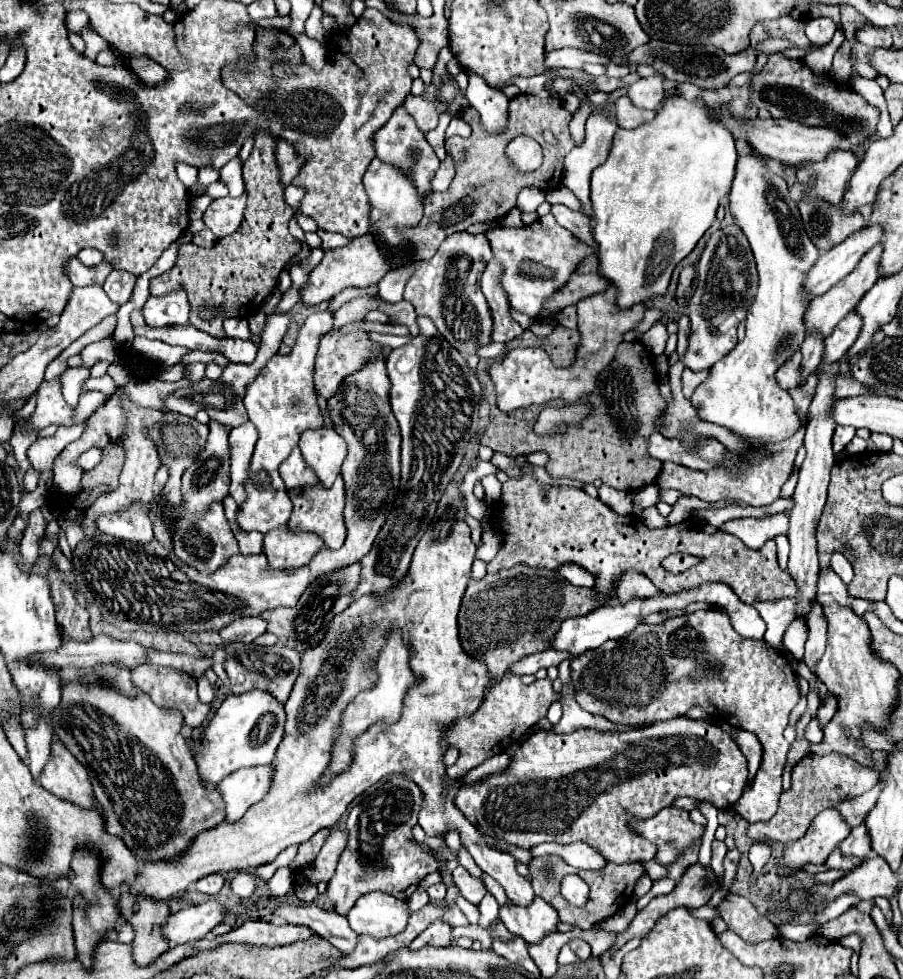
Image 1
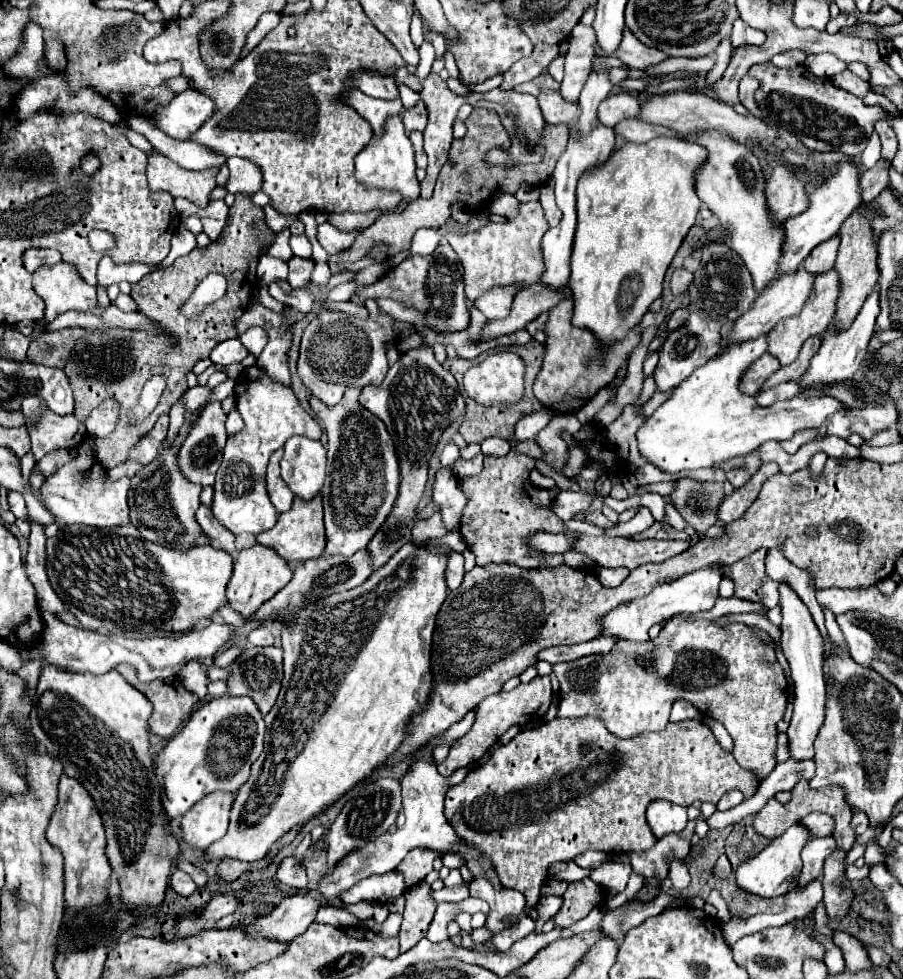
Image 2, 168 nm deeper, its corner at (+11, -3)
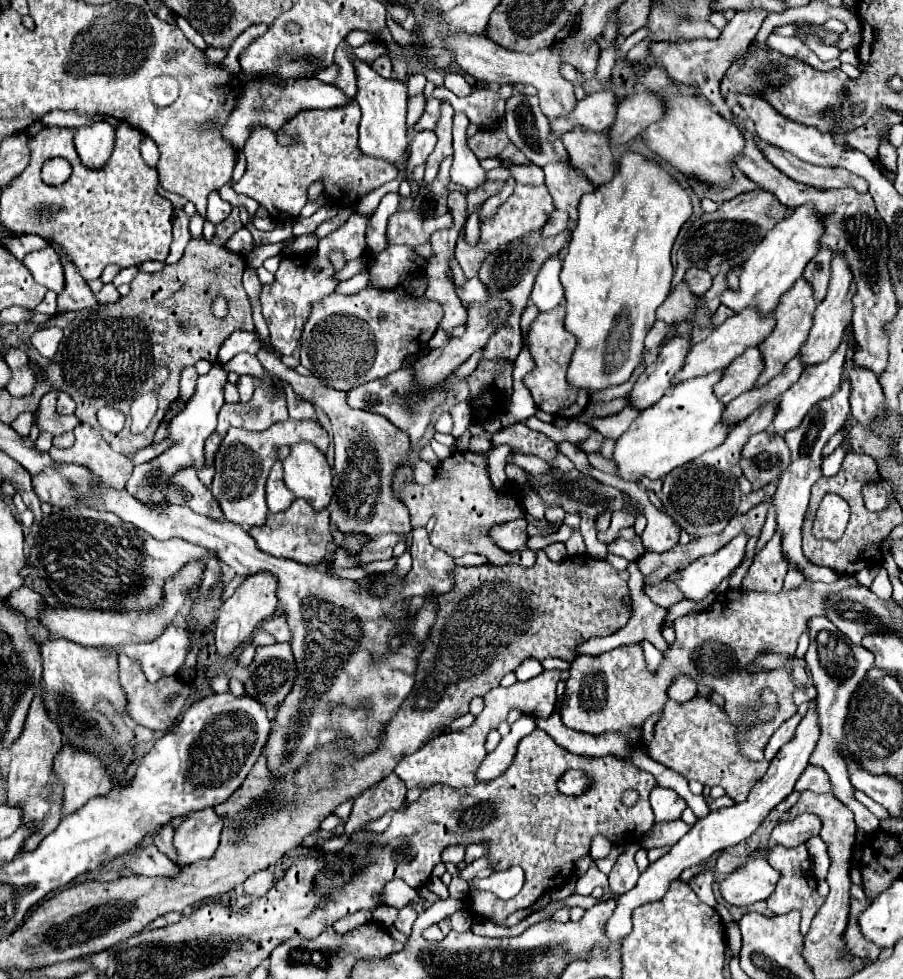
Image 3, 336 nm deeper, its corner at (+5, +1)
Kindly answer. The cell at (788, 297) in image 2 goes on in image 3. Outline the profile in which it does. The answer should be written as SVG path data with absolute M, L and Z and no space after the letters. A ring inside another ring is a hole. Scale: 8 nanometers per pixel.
M741 312L741 314L735 314L731 318L727 318L719 328L715 328L715 332L711 332L705 340L697 342L691 346L689 354L685 356L685 364L683 368L675 374L673 378L673 384L679 384L679 382L685 382L689 378L697 378L697 376L705 376L705 374L711 374L715 370L721 370L725 368L735 356L743 354L745 348L749 346L759 346L759 342L763 342L771 328L775 326L775 320L773 320L773 314L771 316L755 316L755 312Z

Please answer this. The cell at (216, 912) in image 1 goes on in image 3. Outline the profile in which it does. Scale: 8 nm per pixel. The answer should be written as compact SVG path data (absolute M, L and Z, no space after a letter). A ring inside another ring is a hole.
M259 870L259 872L255 872L253 876L249 876L249 878L245 880L243 890L245 890L247 894L259 898L259 896L263 896L263 894L273 886L273 882L275 882L275 876L273 876L271 870Z

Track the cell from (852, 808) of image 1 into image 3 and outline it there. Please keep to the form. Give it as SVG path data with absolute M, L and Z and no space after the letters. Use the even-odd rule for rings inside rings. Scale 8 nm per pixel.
M799 814L793 820L779 822L771 832L771 842L785 848L795 848L807 842L811 836L817 836L821 830L821 820L811 814Z

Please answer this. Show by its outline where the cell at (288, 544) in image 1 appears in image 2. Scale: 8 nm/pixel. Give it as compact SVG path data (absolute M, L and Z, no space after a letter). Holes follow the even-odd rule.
M261 544L243 548L235 556L235 568L233 568L233 576L229 580L229 588L227 588L229 606L233 610L241 612L243 616L249 616L249 612L255 612L265 600L273 598L285 584L289 584L291 578L293 578L293 568L289 566L287 560L277 556L277 552L273 548L267 548Z

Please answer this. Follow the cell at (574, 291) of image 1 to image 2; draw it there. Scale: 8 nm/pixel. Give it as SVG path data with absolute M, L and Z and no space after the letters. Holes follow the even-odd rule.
M531 284L529 288L519 290L513 300L511 314L505 320L489 320L483 328L483 338L491 340L491 338L497 338L503 334L513 334L517 330L523 330L541 312L551 310L569 294L571 294L569 286L555 290L555 288L547 288L543 284Z

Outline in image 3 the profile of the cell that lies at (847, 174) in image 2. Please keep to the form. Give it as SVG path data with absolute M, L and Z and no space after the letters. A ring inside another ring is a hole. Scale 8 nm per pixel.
M799 206L793 214L785 216L755 248L755 252L741 264L739 290L725 290L721 302L739 314L745 308L755 308L759 316L767 316L779 302L779 296L801 278L807 262L819 252L819 236L823 234L823 224L817 212L807 206Z

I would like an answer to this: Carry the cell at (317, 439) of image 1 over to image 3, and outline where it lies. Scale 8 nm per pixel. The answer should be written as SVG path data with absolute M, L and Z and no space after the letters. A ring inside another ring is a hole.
M295 444L283 468L285 484L295 498L307 500L317 512L329 506L333 496L333 474L323 452L313 444Z

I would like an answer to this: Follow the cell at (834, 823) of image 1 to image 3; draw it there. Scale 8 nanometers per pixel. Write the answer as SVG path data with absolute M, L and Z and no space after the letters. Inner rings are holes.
M763 848L749 858L747 866L731 872L719 884L719 892L723 900L731 906L749 906L757 900L767 900L767 896L775 890L775 880L779 880L779 872L775 872L767 860L763 860Z

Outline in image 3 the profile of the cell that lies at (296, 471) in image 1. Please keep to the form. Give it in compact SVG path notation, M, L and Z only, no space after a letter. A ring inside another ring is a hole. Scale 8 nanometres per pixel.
M281 448L279 450L279 458L271 468L271 474L267 478L267 506L269 512L283 512L291 506L291 502L295 500L293 492L285 486L283 482L283 460L289 456L289 448Z

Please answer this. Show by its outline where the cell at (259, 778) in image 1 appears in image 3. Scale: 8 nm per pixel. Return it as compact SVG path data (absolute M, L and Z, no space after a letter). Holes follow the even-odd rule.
M213 808L199 810L187 816L173 836L173 846L177 856L173 858L175 866L185 868L197 860L211 858L217 850L219 836L223 830L223 818L215 816Z

